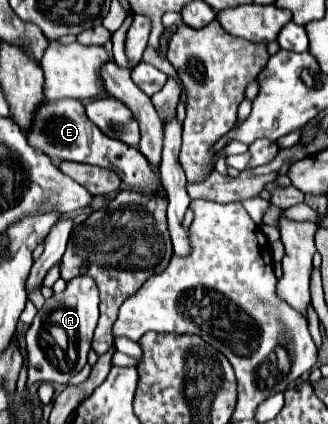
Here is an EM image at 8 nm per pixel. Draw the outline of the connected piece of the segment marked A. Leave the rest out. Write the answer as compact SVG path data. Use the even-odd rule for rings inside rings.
M80 275L72 279L70 285L60 295L52 295L46 299L44 307L38 311L34 323L26 331L26 349L28 349L28 379L26 387L36 381L62 383L66 385L76 373L86 365L86 357L90 351L92 335L98 323L98 289L94 287L94 279L88 275ZM56 347L72 347L56 359Z

